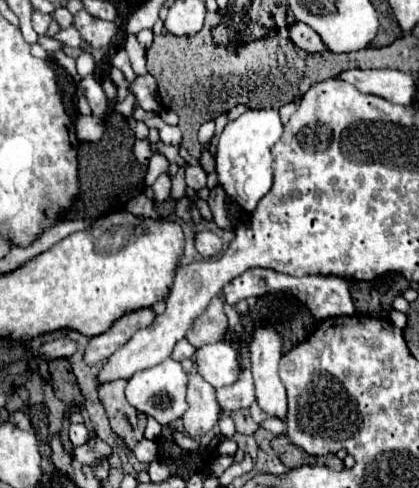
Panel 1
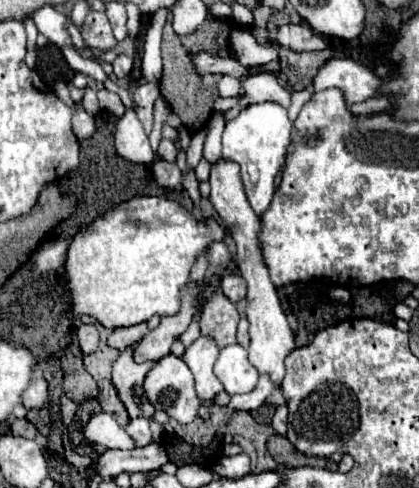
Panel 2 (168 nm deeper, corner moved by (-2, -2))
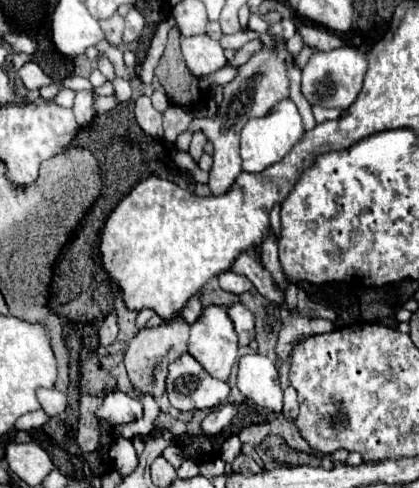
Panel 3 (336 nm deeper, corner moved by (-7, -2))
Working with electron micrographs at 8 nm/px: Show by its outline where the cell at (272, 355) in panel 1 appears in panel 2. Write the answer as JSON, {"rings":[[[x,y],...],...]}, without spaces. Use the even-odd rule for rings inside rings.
{"rings":[[[218,159],[210,171],[210,187],[212,187],[210,201],[212,201],[214,209],[218,211],[222,223],[226,225],[226,231],[236,241],[236,247],[238,247],[238,259],[236,261],[240,267],[240,275],[248,283],[246,317],[250,321],[250,347],[248,347],[250,363],[258,369],[260,375],[268,375],[270,381],[274,383],[274,387],[280,389],[282,379],[286,375],[284,359],[296,345],[294,345],[294,331],[292,331],[286,315],[280,309],[276,287],[270,281],[268,269],[266,269],[262,255],[260,255],[260,243],[258,243],[260,221],[258,221],[258,215],[252,211],[252,207],[246,199],[244,185],[240,179],[240,167],[236,163],[228,163],[224,159]]]}

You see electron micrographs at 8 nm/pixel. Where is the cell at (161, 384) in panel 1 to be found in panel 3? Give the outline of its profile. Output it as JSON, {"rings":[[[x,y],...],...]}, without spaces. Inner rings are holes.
{"rings":[[[185,353],[169,365],[167,393],[173,407],[181,411],[199,411],[227,403],[231,387],[227,381],[211,377],[199,361]]]}

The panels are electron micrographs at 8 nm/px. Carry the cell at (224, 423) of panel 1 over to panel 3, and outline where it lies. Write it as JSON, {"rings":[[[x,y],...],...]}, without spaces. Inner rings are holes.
{"rings":[[[233,435],[226,439],[222,445],[221,459],[226,463],[232,463],[235,458],[241,453],[242,443],[237,437]]]}

